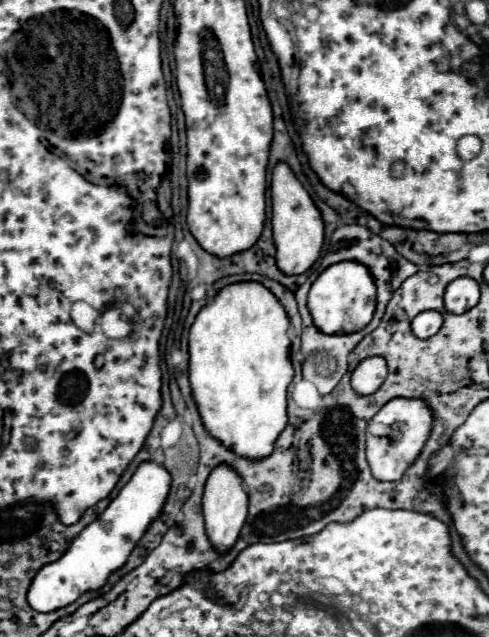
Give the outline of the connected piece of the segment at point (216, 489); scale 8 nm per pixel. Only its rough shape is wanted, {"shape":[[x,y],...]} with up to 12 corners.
{"shape":[[217,465],[203,495],[205,531],[217,551],[235,545],[247,491]]}

